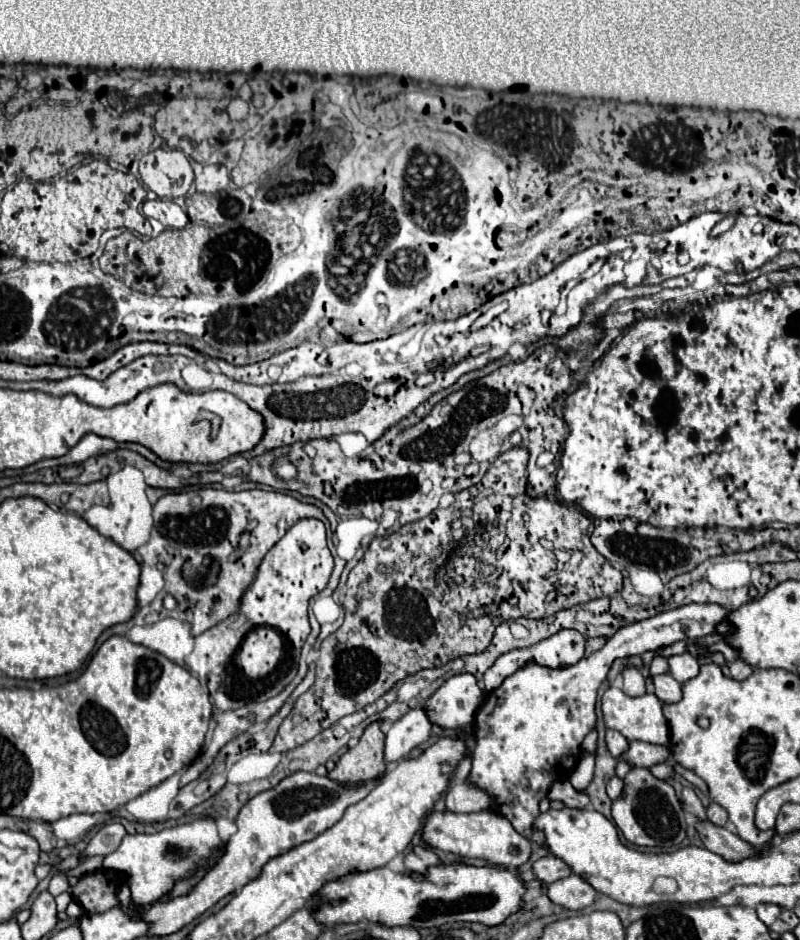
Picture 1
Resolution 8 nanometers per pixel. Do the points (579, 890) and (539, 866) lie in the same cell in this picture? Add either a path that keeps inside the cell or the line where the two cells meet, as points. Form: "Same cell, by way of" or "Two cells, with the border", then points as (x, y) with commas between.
Two cells, with the border (548, 884), (554, 883), (555, 881), (559, 881), (559, 879), (564, 879), (565, 877), (569, 877), (569, 875), (572, 874)

